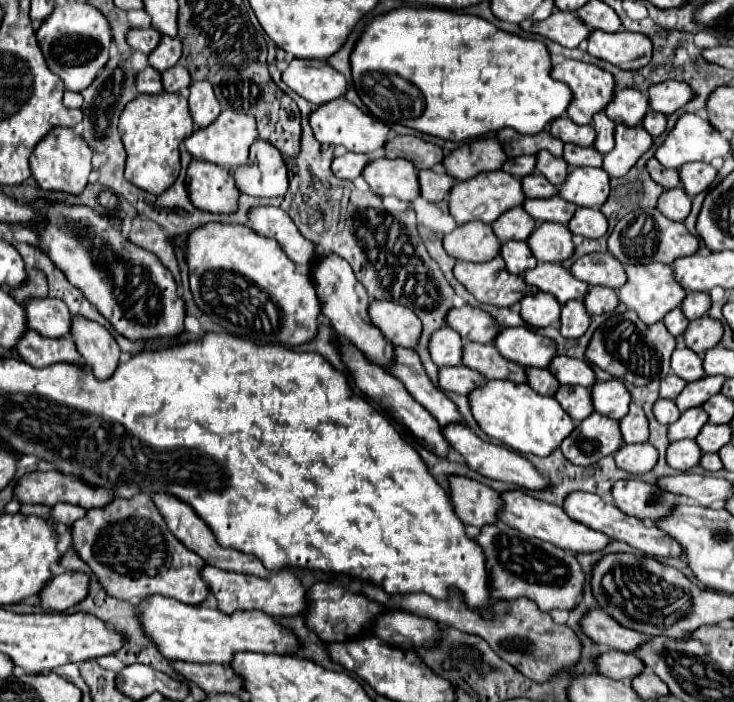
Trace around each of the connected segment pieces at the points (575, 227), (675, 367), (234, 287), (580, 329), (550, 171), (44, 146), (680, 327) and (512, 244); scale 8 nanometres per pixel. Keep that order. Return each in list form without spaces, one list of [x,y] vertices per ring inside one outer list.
[[[576,208],[568,222],[568,230],[572,234],[582,234],[584,238],[600,238],[606,234],[608,222],[598,208]]]
[[[676,348],[672,354],[672,372],[686,382],[694,382],[704,376],[702,358],[690,348]]]
[[[208,222],[186,236],[184,256],[196,306],[228,334],[282,346],[298,346],[314,338],[320,302],[312,280],[280,252],[274,240],[258,236],[242,224]]]
[[[570,300],[562,306],[560,314],[560,334],[564,338],[580,338],[590,324],[590,316],[580,300]]]
[[[540,150],[536,154],[536,172],[540,172],[550,184],[558,186],[568,172],[568,164],[562,158],[556,158],[550,152]]]
[[[56,126],[40,140],[40,144],[36,144],[36,150],[30,156],[30,168],[40,188],[80,194],[86,188],[86,182],[92,170],[90,158],[92,158],[92,148],[86,144],[82,136],[74,134],[72,128]]]
[[[674,308],[672,312],[668,312],[664,316],[664,324],[672,336],[680,336],[684,332],[684,328],[688,326],[688,318],[682,314],[680,308]]]
[[[510,240],[500,246],[500,256],[504,258],[506,272],[510,274],[524,274],[528,268],[536,266],[536,258],[532,256],[526,242]]]

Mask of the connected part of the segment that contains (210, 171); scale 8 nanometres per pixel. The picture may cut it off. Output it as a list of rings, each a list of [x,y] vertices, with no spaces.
[[[196,158],[188,164],[186,188],[192,204],[208,212],[232,212],[240,196],[228,170]]]

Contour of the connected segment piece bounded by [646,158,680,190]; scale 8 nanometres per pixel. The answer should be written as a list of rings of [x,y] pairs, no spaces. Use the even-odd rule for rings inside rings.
[[[654,158],[646,162],[646,168],[648,168],[652,180],[658,182],[660,186],[664,186],[666,190],[668,190],[668,188],[676,188],[676,186],[680,184],[678,172],[676,172],[676,170],[668,170],[668,168],[664,168],[664,166],[658,164]]]

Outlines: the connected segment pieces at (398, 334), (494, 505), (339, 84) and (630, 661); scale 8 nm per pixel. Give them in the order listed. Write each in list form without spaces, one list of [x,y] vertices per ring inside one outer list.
[[[372,300],[368,304],[368,314],[372,324],[380,328],[388,342],[406,348],[416,346],[422,324],[410,308],[390,300]]]
[[[456,474],[448,476],[448,484],[454,512],[464,524],[482,528],[484,524],[498,522],[496,518],[496,512],[500,508],[498,492],[494,492],[486,484]]]
[[[294,58],[282,72],[282,82],[316,106],[340,98],[346,92],[346,78],[324,60]]]
[[[608,650],[602,652],[600,656],[596,656],[596,668],[602,676],[614,678],[614,680],[624,680],[624,678],[632,678],[636,674],[640,674],[644,670],[644,666],[640,664],[640,660],[632,654],[626,652],[618,652],[618,650]]]

